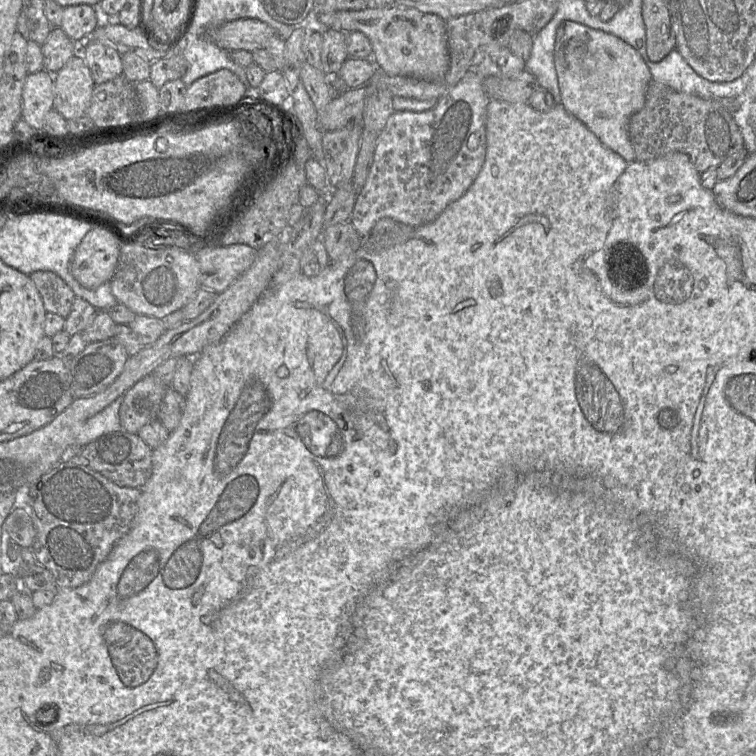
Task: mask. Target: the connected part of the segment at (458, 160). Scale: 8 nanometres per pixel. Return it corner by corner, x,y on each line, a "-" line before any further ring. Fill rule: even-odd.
495,44
485,45
476,51
471,61
471,65
463,78
456,85
454,85
447,94
438,99
437,105
434,108
423,112
394,111
394,113
387,120
384,129
378,136
372,166
364,186
357,193
354,209
349,220
361,238
367,237
376,222
382,218
391,218
399,223
413,227
432,222
445,210
449,204
459,199
469,189
482,169
486,157
487,106
491,99
483,89
483,81
489,76
511,77
512,75
517,75
523,72
524,70
525,61
522,58
514,55
508,47
501,47

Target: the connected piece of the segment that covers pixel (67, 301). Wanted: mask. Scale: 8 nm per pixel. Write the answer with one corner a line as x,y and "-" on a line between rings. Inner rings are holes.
51,271
33,272
29,277
42,298
46,312
66,318
76,297
72,289

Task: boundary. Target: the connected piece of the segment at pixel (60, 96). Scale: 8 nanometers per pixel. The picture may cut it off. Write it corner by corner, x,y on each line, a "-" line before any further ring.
73,56
53,76
53,109
66,120
86,115
95,83
85,60

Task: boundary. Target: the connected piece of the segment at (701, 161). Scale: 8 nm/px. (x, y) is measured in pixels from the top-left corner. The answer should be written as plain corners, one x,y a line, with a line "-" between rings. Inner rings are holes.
652,79
642,109
628,121
628,134
635,161
649,161
670,152
687,154
701,174
718,167
744,148
742,133
730,113
718,102
678,92

